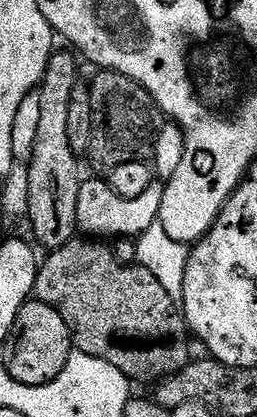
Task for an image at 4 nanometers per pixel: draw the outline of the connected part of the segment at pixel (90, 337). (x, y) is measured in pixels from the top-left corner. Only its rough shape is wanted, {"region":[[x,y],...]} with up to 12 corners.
{"region":[[91,238],[54,249],[34,295],[128,381],[193,359],[160,277]]}

